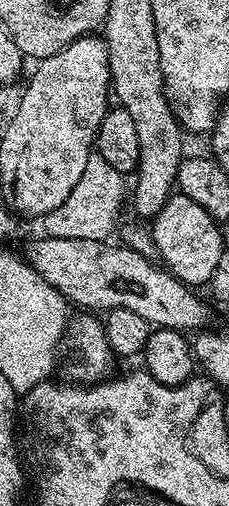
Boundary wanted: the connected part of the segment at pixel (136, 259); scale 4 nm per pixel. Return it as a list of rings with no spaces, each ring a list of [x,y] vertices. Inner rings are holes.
[[[42,235],[37,241],[29,243],[22,249],[22,256],[38,275],[50,283],[50,287],[57,289],[61,295],[73,306],[84,311],[107,311],[110,309],[125,309],[134,311],[134,315],[142,315],[149,326],[161,329],[178,329],[181,331],[200,331],[205,328],[208,321],[208,309],[199,297],[199,292],[193,291],[189,286],[173,277],[166,269],[162,268],[153,258],[144,257],[138,251],[129,249],[123,243],[111,245],[111,240],[99,241],[98,239],[62,239],[49,235]]]

